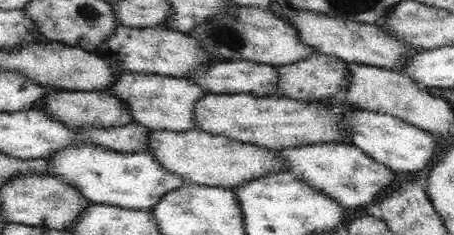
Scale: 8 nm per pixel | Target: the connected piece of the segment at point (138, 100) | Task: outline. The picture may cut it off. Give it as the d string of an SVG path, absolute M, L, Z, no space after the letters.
M123 73L113 86L106 89L109 95L115 95L123 105L129 107L131 119L151 131L169 130L187 132L195 130L195 104L207 96L207 90L191 83L188 78L179 78L156 74Z

